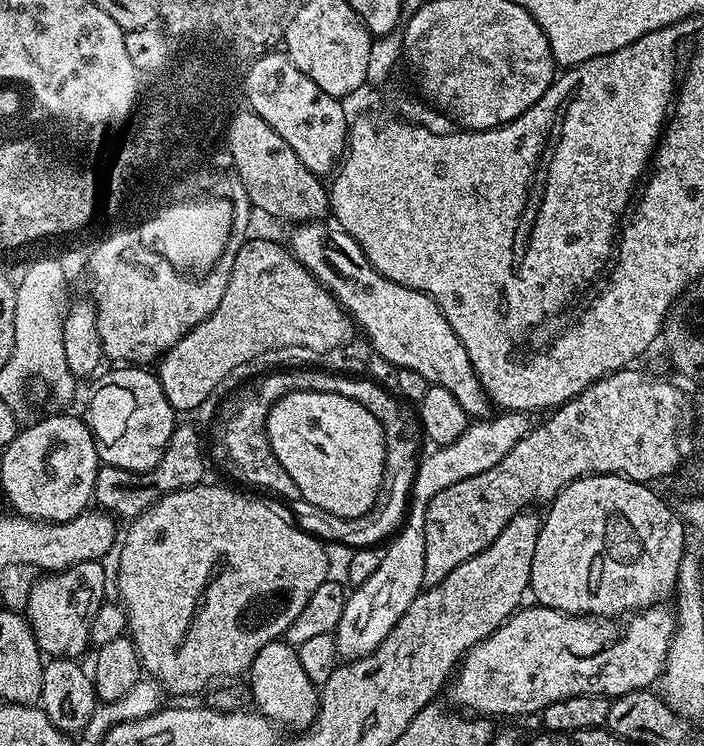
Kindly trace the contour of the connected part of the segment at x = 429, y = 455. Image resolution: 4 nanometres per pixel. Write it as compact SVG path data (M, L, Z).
M501 411L496 415L500 416L493 415L491 418L480 418L469 423L466 431L454 442L446 445L428 442L421 447L405 521L387 543L373 577L353 589L348 595L346 606L343 607L334 633L336 652L341 659L356 659L372 653L389 636L390 630L423 589L426 510L429 509L430 502L442 490L454 486L454 482L474 478L474 474L483 474L485 470L498 466L498 462L502 462L502 458L506 458L506 454L510 454L510 450L514 450L514 446L518 446L518 442L522 442L522 438L526 438L526 434L533 430L534 420L527 412Z

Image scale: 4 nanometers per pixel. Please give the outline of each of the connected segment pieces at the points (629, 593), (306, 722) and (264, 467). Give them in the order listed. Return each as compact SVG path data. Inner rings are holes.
M583 476L574 482L570 482L556 495L555 500L547 505L542 516L540 533L538 534L538 546L534 546L534 562L530 566L530 592L536 595L535 603L546 608L557 608L559 612L569 612L571 616L614 616L635 612L650 605L665 601L673 595L678 568L684 553L684 532L686 525L676 515L673 505L667 504L656 492L651 492L647 483L639 480L628 480L624 476Z
M278 639L262 646L252 663L251 676L250 687L255 711L277 726L285 724L288 728L296 728L295 730L311 729L316 721L316 711L320 709L318 688L310 682L310 678L306 678L306 670L302 670L302 662L298 662L298 654L293 645Z
M267 374L253 381L253 384L238 389L221 404L210 430L210 446L212 448L211 452L209 446L210 456L211 459L213 456L215 462L230 477L242 483L239 485L254 486L256 488L253 489L263 490L273 497L296 502L300 500L298 486L294 486L294 478L290 478L290 474L286 474L286 470L282 468L282 462L278 462L272 448L268 445L268 415L274 402L283 398L285 393L281 388L276 388L276 396L264 396L264 392L268 392L268 388L264 388L264 384L268 384Z

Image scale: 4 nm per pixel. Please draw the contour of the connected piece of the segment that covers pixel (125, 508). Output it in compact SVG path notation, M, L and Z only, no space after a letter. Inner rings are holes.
M177 423L168 444L164 447L161 460L148 472L143 474L125 472L118 466L108 464L100 467L92 491L95 507L116 518L121 518L120 516L135 518L142 515L160 497L183 488L192 488L205 479L204 456L206 460L206 452L204 448L203 450L200 449L199 434L188 424Z

